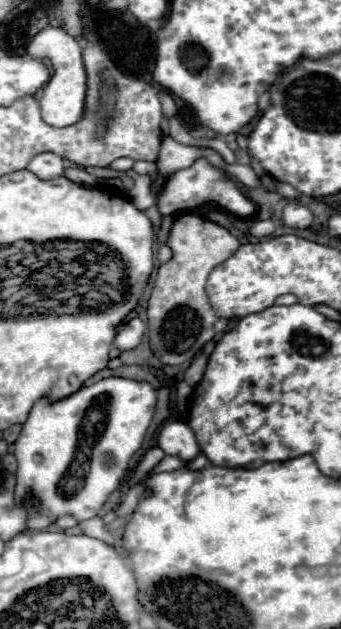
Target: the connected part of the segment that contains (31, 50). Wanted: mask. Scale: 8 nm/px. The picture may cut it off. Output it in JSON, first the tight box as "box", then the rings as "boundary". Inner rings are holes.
{"box":[27,26,87,126],"boundary":[[[47,26],[33,36],[33,40],[27,46],[27,54],[33,58],[49,60],[53,66],[53,76],[43,86],[43,92],[39,98],[43,120],[51,126],[71,126],[71,124],[79,122],[83,116],[85,90],[87,90],[87,74],[85,74],[85,66],[83,66],[83,58],[81,58],[79,40],[69,36],[63,28]]]}

